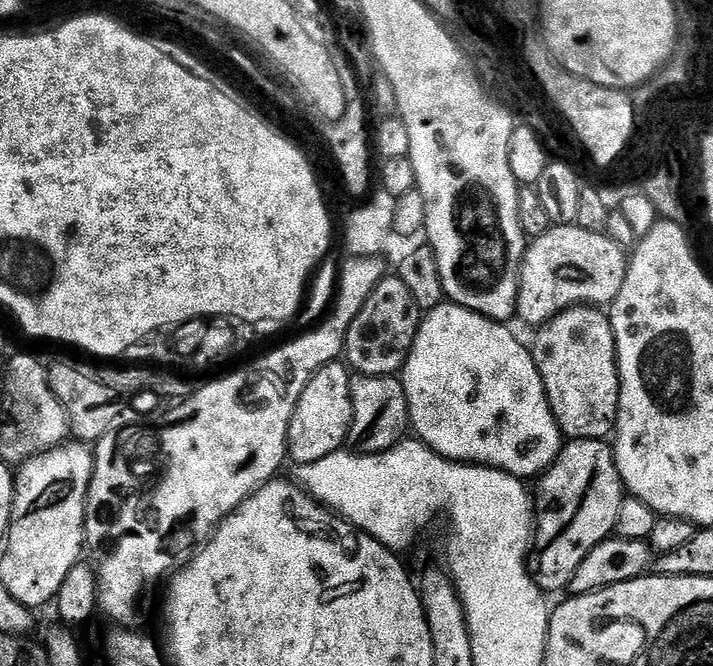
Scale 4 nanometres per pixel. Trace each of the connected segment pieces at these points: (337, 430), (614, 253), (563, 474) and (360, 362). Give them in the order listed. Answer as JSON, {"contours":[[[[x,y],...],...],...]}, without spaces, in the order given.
{"contours":[[[[333,362],[319,368],[298,398],[288,431],[288,456],[296,466],[313,464],[318,458],[341,451],[352,428],[353,377],[343,363]]],[[[561,224],[549,228],[546,234],[542,234],[537,240],[531,241],[527,245],[524,253],[524,264],[520,267],[520,289],[518,290],[518,298],[516,299],[516,316],[519,319],[524,319],[528,324],[536,324],[535,326],[543,326],[549,320],[559,314],[559,312],[566,311],[567,308],[574,308],[577,306],[608,306],[611,305],[612,299],[618,294],[618,290],[622,290],[622,282],[626,278],[626,270],[628,269],[629,257],[624,256],[625,249],[621,245],[615,244],[607,234],[604,232],[591,232],[590,230],[582,230],[574,224]]],[[[574,440],[565,443],[552,467],[539,477],[536,492],[534,488],[534,539],[530,545],[528,571],[532,581],[540,587],[541,592],[564,592],[568,583],[574,578],[578,566],[602,541],[615,533],[618,522],[618,510],[625,498],[623,484],[616,469],[613,449],[602,440]]],[[[399,274],[385,275],[384,280],[378,282],[378,286],[374,286],[370,298],[366,298],[366,306],[362,306],[362,310],[358,310],[358,318],[354,318],[354,322],[350,322],[350,330],[346,334],[343,351],[347,367],[353,373],[362,376],[396,376],[408,360],[410,350],[414,346],[414,338],[420,329],[421,319],[422,310],[418,306],[418,302],[414,302],[410,289],[406,287],[406,282],[402,282]]]]}

